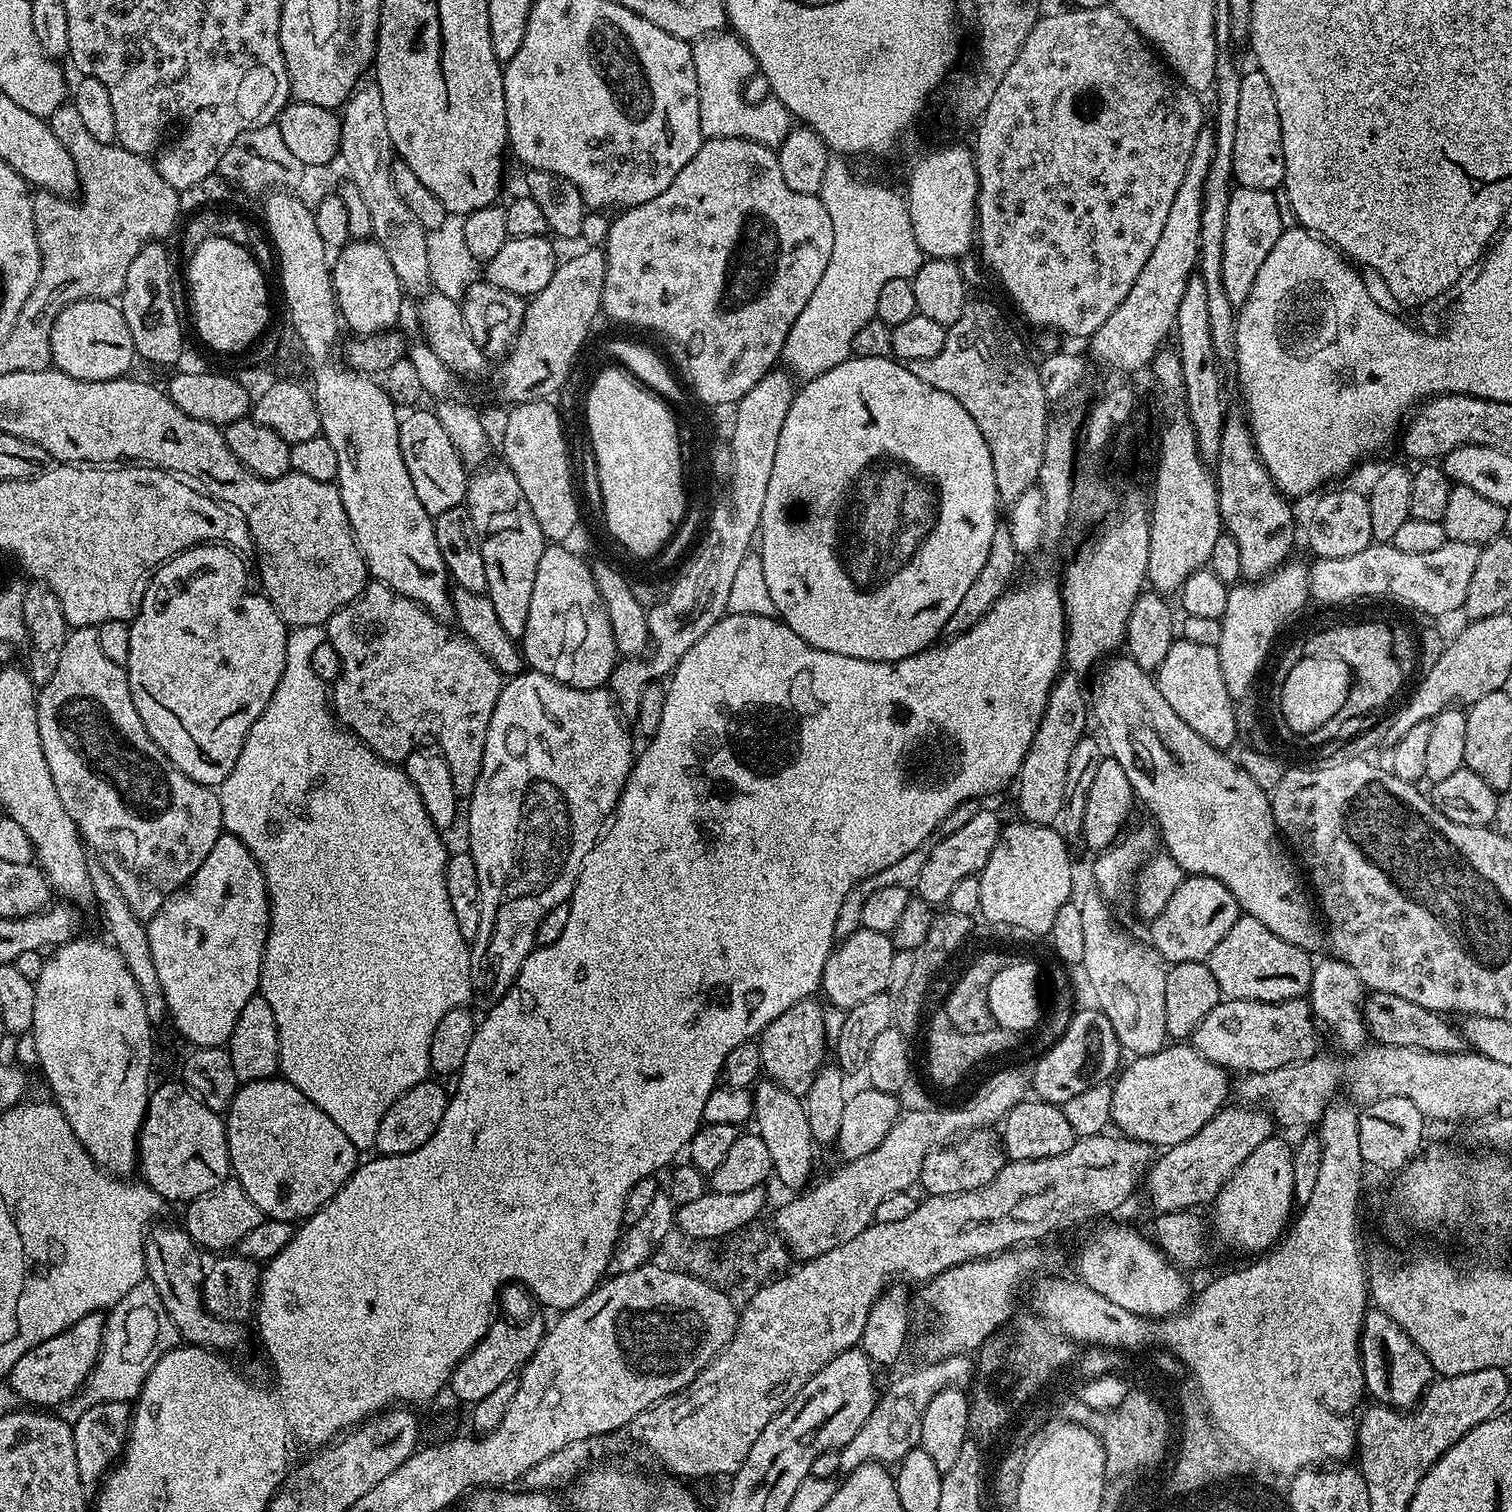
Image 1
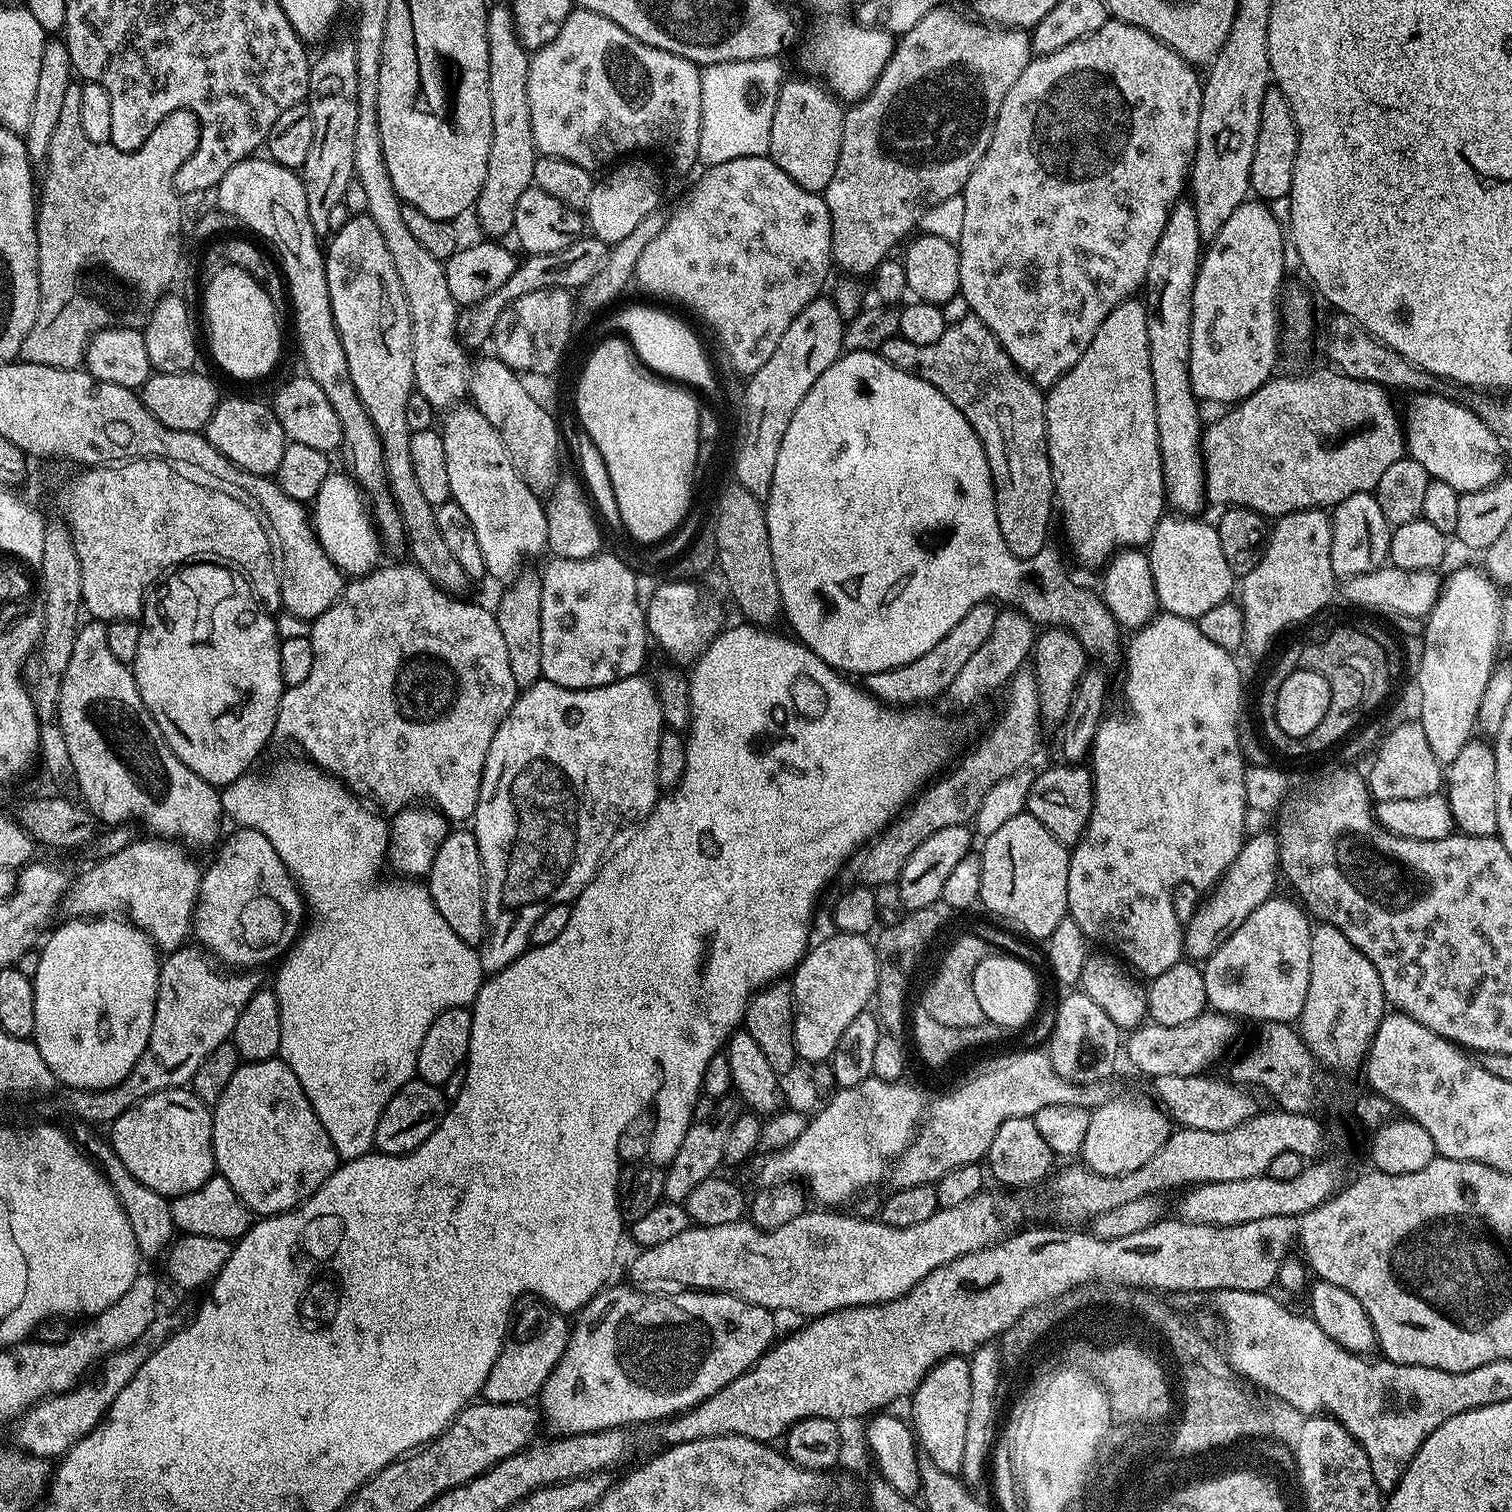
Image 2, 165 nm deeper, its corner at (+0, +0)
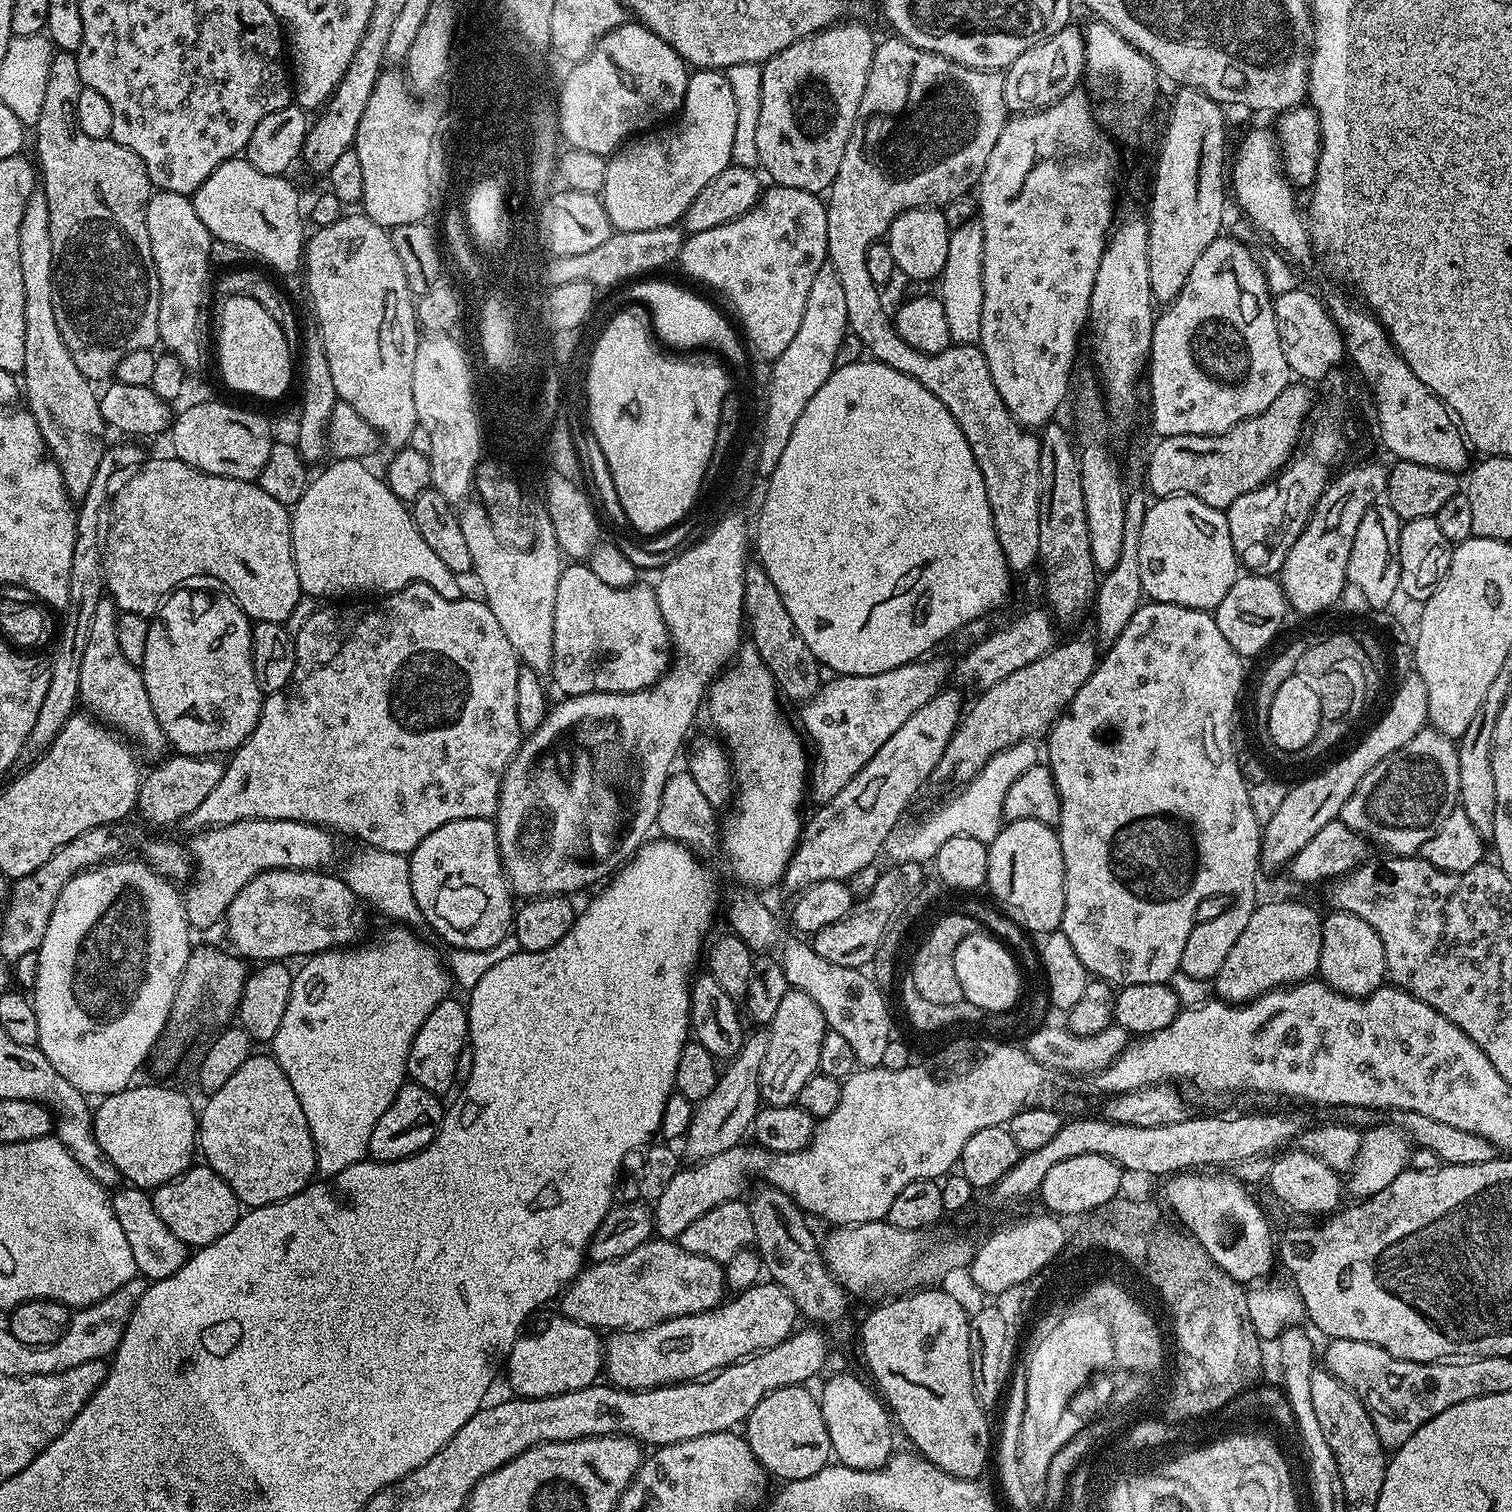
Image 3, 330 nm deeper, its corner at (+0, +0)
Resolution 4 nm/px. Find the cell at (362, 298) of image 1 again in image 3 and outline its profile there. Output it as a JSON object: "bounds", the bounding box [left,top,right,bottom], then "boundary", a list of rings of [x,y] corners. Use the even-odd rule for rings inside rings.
{"bounds":[302,214,418,450],"boundary":[[[357,214],[357,216],[341,215],[338,222],[334,222],[325,228],[316,228],[307,237],[302,253],[302,265],[304,264],[304,284],[308,287],[308,296],[312,299],[312,312],[316,315],[315,327],[322,338],[322,346],[326,350],[326,362],[330,362],[330,374],[334,378],[334,390],[337,397],[343,403],[354,406],[370,426],[374,426],[377,437],[384,440],[392,447],[399,450],[408,445],[410,434],[414,434],[414,426],[418,423],[414,410],[414,354],[416,353],[416,341],[418,339],[418,325],[416,323],[416,306],[411,290],[406,282],[406,270],[402,270],[402,262],[398,259],[398,250],[394,250],[389,229],[378,226],[369,216]]]}

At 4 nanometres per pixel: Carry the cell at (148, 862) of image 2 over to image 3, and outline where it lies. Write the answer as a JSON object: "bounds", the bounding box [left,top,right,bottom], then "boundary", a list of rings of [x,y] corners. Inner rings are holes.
{"bounds":[184,820,336,929],"boundary":[[[243,820],[196,832],[190,843],[196,873],[187,885],[184,901],[189,925],[196,929],[212,928],[219,920],[221,923],[238,890],[266,870],[289,868],[314,872],[327,869],[336,856],[336,844],[332,839],[333,833],[319,824],[293,820]]]}

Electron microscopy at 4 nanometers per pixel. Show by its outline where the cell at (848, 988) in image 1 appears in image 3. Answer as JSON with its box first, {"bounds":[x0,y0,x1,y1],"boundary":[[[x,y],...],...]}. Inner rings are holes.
{"bounds":[761,990,826,1106],"boundary":[[[789,990],[778,1005],[778,1011],[767,1031],[770,1034],[770,1051],[766,1053],[766,1062],[762,1062],[761,1101],[774,1106],[796,1104],[802,1086],[818,1072],[818,1053],[822,1050],[822,1038],[826,1031],[824,1015],[810,994]]]}

